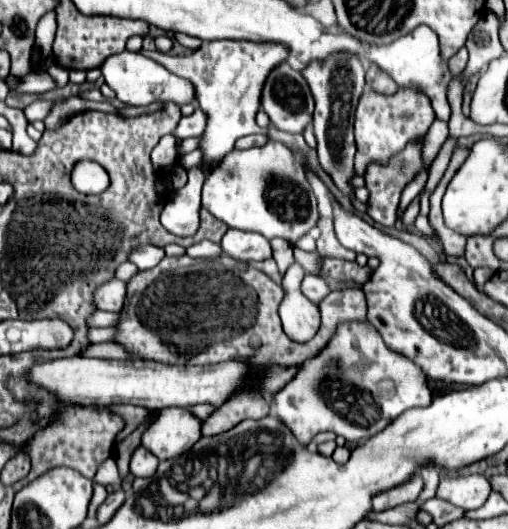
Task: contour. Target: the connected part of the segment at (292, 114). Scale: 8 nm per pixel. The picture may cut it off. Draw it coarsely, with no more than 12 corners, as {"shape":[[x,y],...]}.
{"shape":[[289,63],[265,81],[261,109],[277,129],[303,133],[313,95]]}

